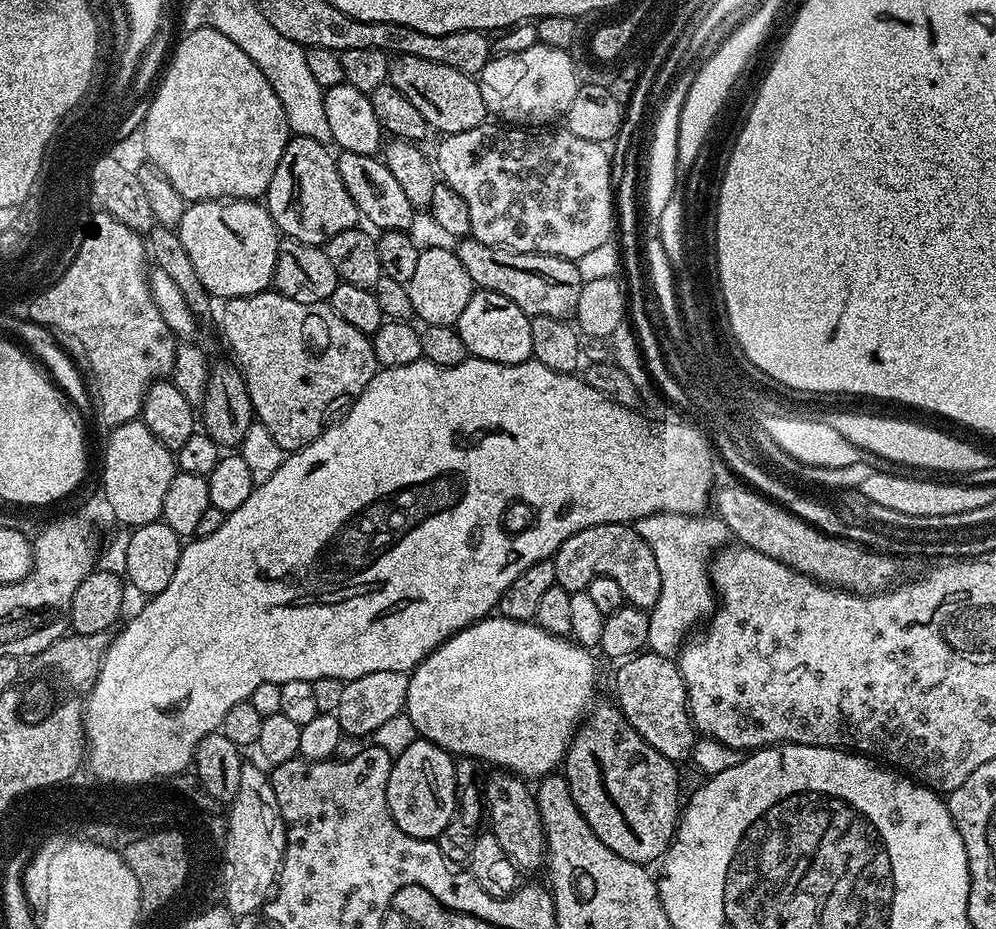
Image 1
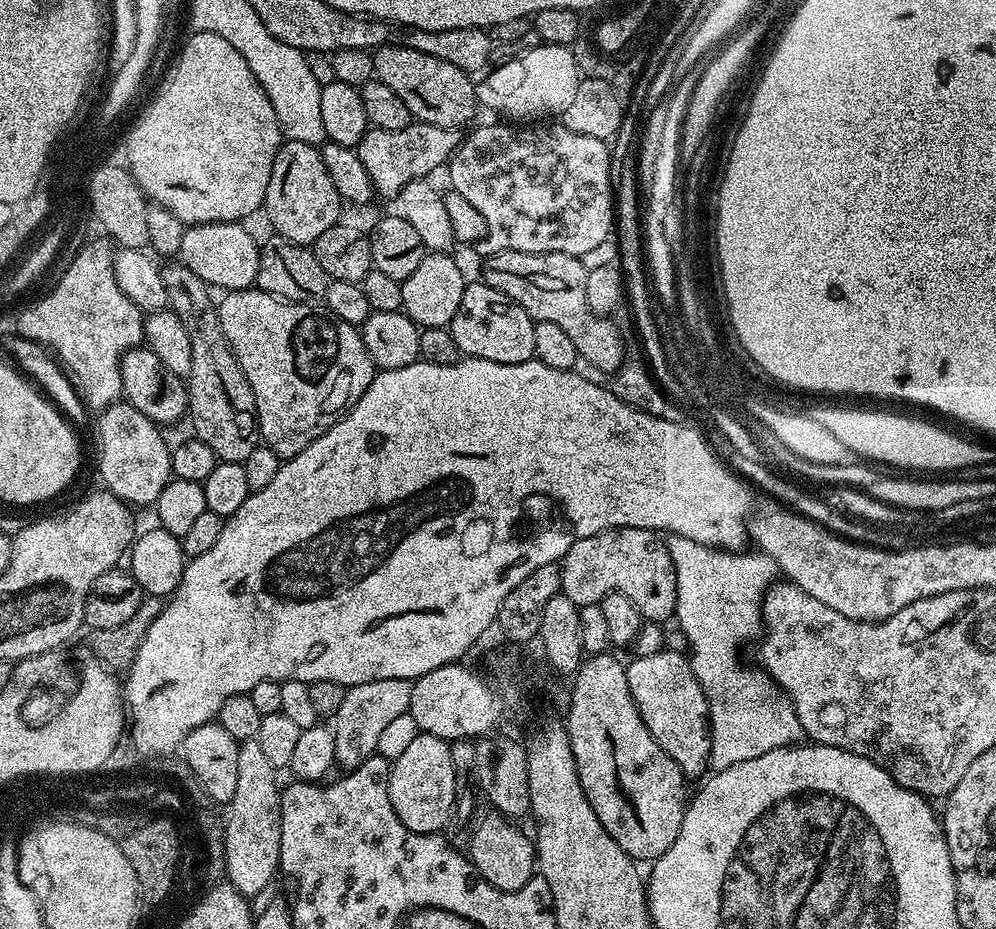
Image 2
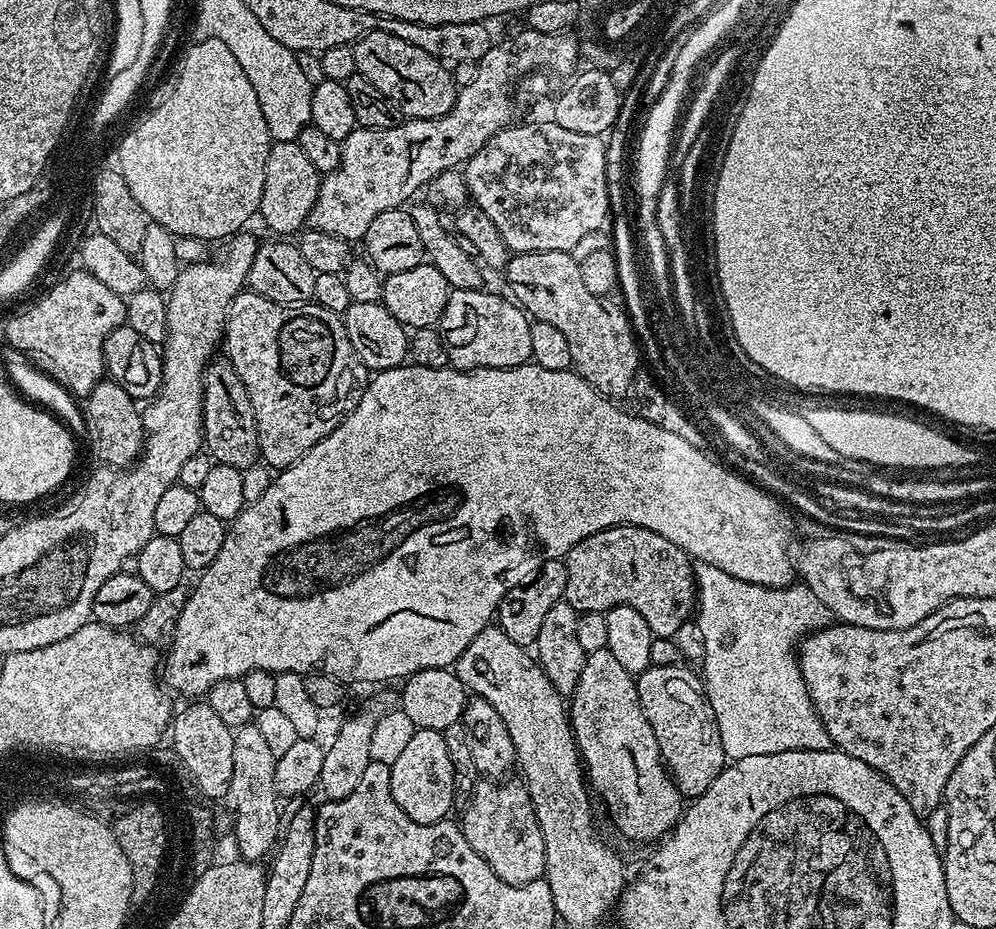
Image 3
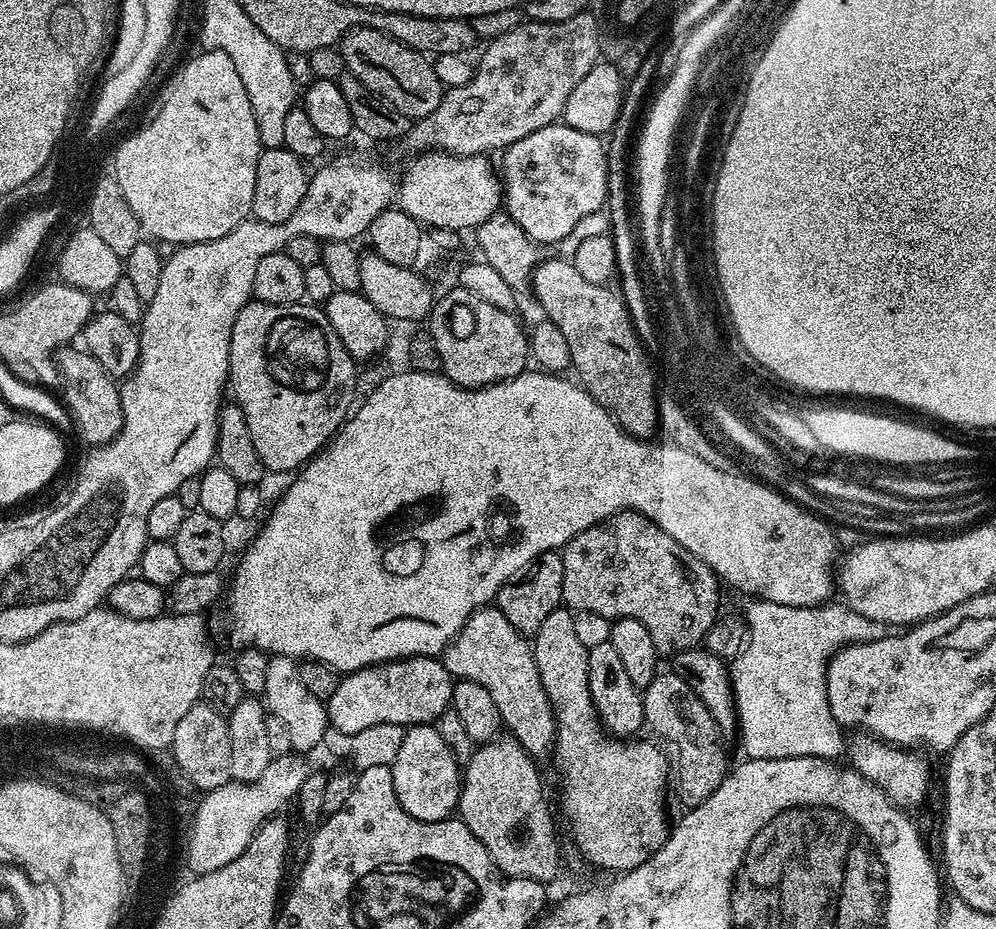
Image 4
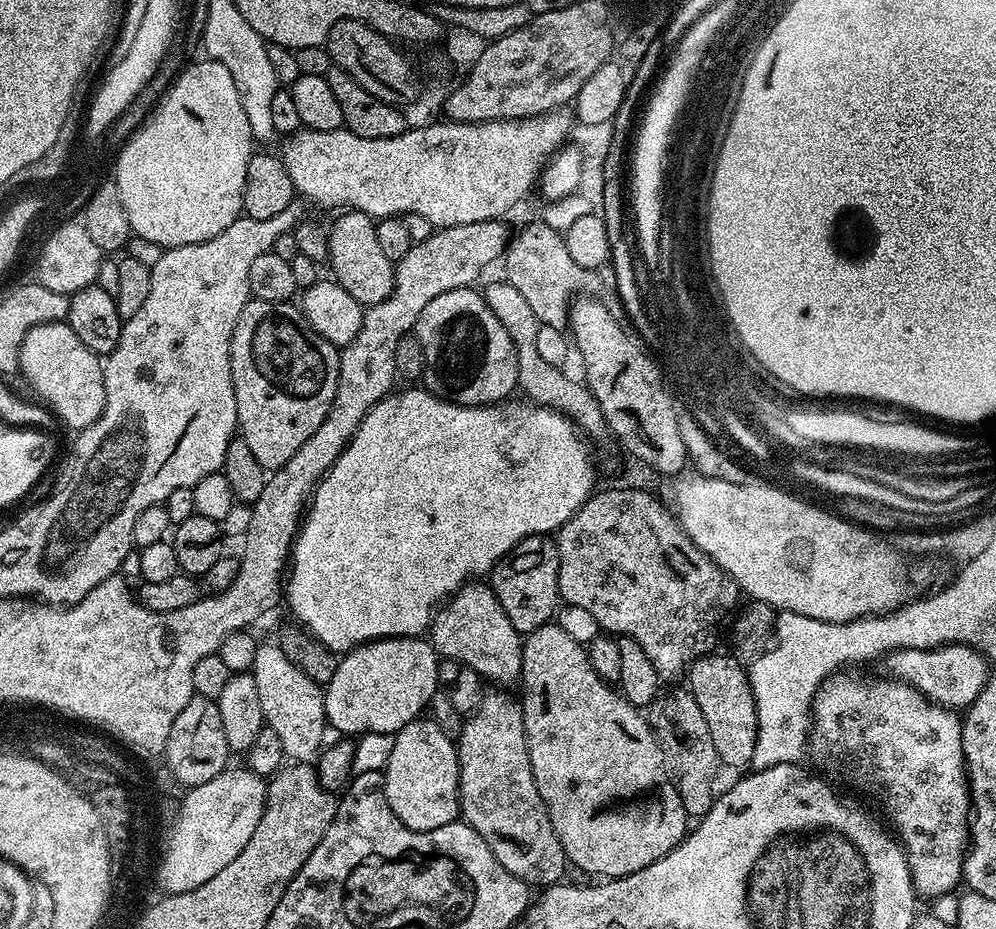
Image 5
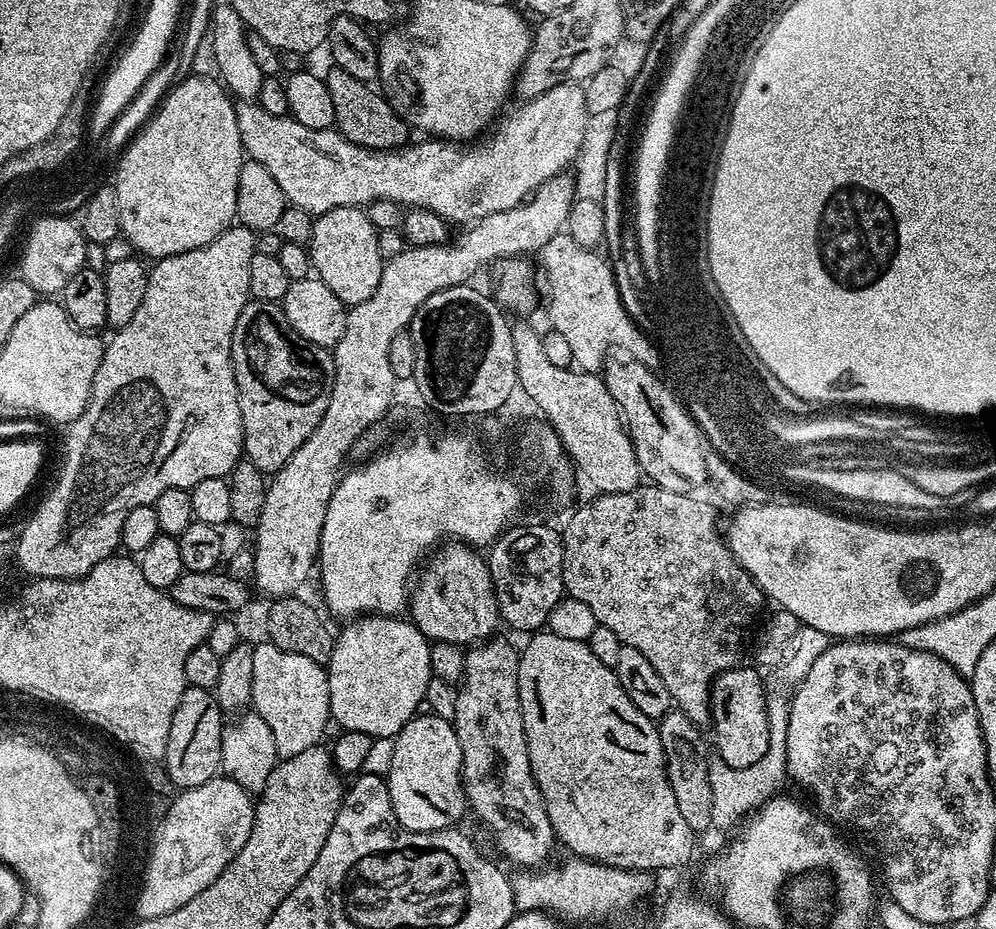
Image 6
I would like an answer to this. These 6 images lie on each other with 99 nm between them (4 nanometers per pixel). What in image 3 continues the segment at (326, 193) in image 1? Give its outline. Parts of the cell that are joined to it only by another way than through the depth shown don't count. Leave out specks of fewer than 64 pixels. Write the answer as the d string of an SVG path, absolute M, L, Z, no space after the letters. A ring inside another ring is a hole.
M277 140L266 158L266 182L262 186L262 202L258 213L272 234L299 233L307 225L310 210L318 198L322 173L315 168L302 146L295 140Z

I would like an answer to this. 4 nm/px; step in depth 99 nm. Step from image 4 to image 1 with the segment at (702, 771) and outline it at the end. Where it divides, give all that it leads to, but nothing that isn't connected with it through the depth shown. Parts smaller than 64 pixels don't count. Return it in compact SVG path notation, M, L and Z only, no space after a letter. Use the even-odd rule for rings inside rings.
M645 650L639 656L629 656L616 672L615 703L620 712L642 734L642 738L658 754L673 762L687 761L698 739L692 716L688 712L688 695L679 663L667 660L667 655Z

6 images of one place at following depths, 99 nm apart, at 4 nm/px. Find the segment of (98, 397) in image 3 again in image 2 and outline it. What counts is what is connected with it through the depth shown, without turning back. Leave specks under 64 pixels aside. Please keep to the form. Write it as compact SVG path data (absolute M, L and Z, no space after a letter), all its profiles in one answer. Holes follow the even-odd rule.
M117 402L105 408L95 417L96 420L96 456L100 459L100 476L104 479L103 487L115 494L129 506L136 504L155 505L158 494L167 486L172 476L172 454L170 444L164 441L164 436L158 425L146 414L140 413L130 403Z

